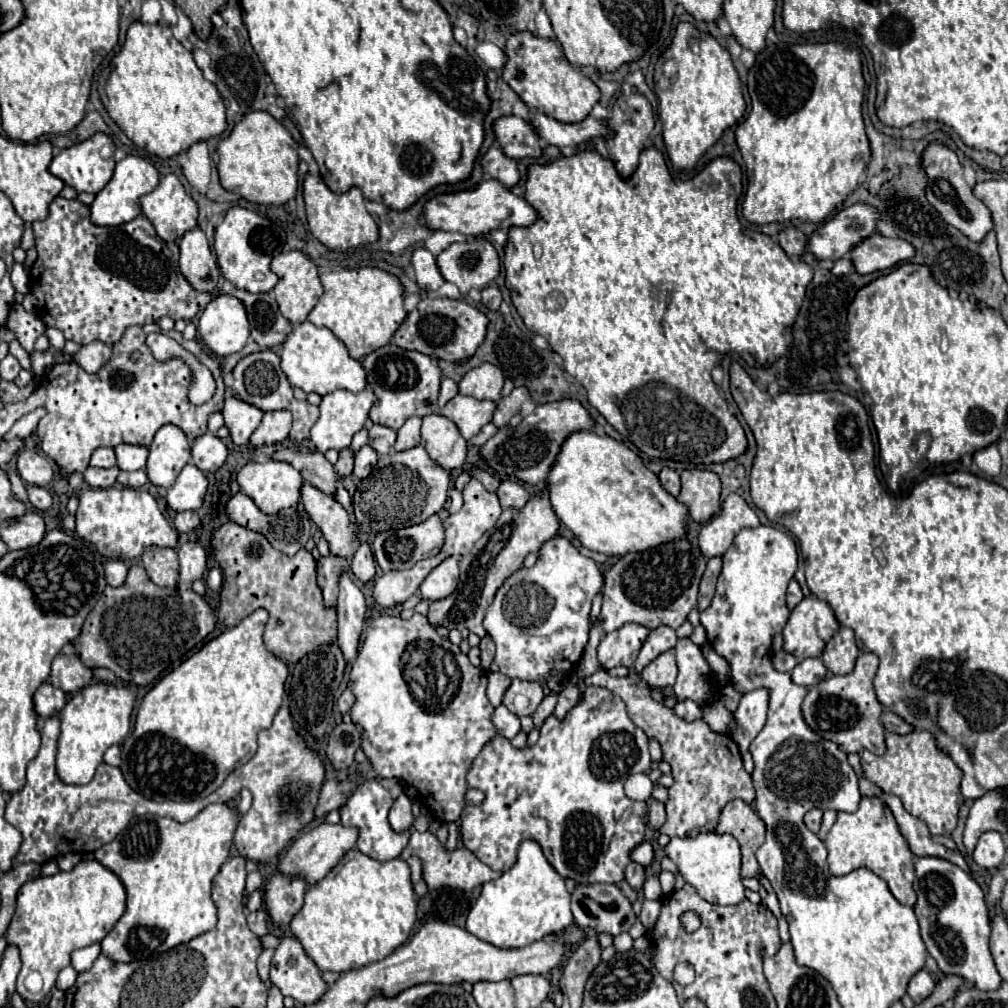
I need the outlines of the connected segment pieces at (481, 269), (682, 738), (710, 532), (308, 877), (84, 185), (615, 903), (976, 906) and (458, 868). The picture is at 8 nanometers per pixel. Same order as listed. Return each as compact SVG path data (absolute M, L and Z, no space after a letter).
M476 238L472 244L452 244L436 260L442 276L454 282L462 294L472 288L484 290L500 274L500 256L484 238Z
M600 670L586 678L586 686L602 686L618 694L628 706L630 720L638 728L642 728L648 734L648 738L660 742L664 760L670 764L674 778L674 784L668 788L670 794L670 800L666 804L668 820L660 828L662 834L668 834L670 838L674 836L694 838L704 828L714 832L718 826L718 816L730 800L740 798L746 804L754 802L756 790L752 778L744 770L738 746L730 736L712 732L704 720L684 722L682 718L678 718L672 708L656 702L650 696L650 690L642 684L640 674L636 672L630 672L626 678L614 678Z
M728 494L720 514L706 522L698 534L700 550L706 558L722 556L742 528L756 528L758 516L738 494Z
M318 824L310 832L302 834L294 844L280 854L278 860L278 872L292 876L292 878L304 878L308 886L314 886L318 880L322 880L340 860L342 856L356 844L356 830L348 830L340 824Z
M94 134L92 138L76 144L76 146L70 146L66 150L62 150L50 164L50 174L58 176L64 184L72 186L76 192L90 192L90 194L96 194L100 192L108 180L112 178L112 172L114 172L114 142L110 140L110 136L106 134Z
M614 884L576 886L572 892L572 914L580 928L594 928L612 936L628 932L638 920L630 900Z
M922 856L916 858L914 890L918 894L914 910L920 918L922 938L930 956L938 962L940 972L946 976L960 976L982 992L998 990L1002 978L988 948L988 938L992 932L990 914L982 888L976 884L976 880L968 872L942 858Z
M416 830L410 832L410 840L408 840L406 848L402 850L400 858L410 858L410 856L418 856L422 860L424 880L430 890L438 890L442 886L460 888L460 890L474 890L478 884L486 884L490 880L496 880L502 874L502 872L492 870L484 862L480 862L468 848L456 848L454 852L444 850L444 846L430 832L416 832Z

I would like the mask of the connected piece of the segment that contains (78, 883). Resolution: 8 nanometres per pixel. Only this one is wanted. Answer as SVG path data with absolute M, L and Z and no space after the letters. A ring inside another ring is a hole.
M80 862L76 870L40 876L26 882L18 892L14 918L6 930L6 942L18 946L22 968L16 982L16 992L26 1000L40 1004L56 984L58 972L70 966L70 954L78 948L102 942L112 926L120 920L126 908L126 890L108 868L100 862ZM30 972L40 972L44 986L38 994L28 994L24 978Z

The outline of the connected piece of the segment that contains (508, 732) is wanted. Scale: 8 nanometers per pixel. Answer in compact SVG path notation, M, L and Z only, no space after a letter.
M500 706L494 710L492 722L494 722L498 734L508 740L512 740L520 732L520 718L516 714L512 714L506 706Z

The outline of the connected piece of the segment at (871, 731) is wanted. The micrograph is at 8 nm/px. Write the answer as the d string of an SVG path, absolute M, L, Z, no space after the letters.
M860 652L856 666L850 674L824 678L820 684L812 686L802 702L802 716L810 730L814 730L824 740L832 740L842 752L862 752L870 750L874 754L884 754L884 728L880 724L882 704L874 694L874 674L878 670L878 656L872 652Z

